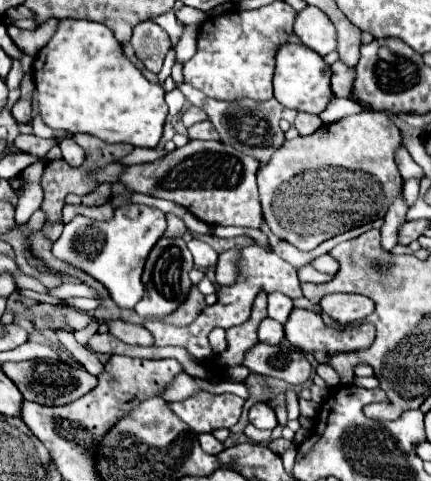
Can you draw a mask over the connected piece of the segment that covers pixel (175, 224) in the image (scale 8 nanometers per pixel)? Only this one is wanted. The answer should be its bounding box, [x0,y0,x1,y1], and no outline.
[163,213,188,237]

